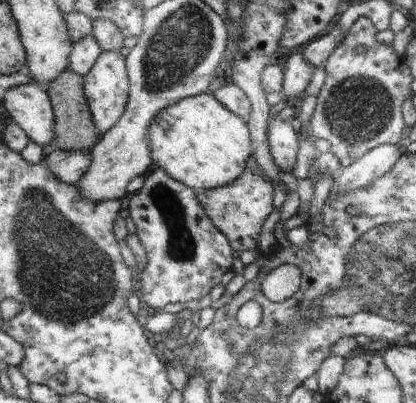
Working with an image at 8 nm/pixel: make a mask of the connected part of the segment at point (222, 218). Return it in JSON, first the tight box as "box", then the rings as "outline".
{"box":[199,156,274,254],"outline":[[[252,156],[243,177],[237,182],[215,190],[199,192],[199,202],[203,204],[215,226],[231,240],[236,254],[243,250],[251,252],[258,250],[258,238],[262,226],[268,220],[268,216],[274,212],[274,204],[272,204],[274,187],[274,184],[264,177]]]}

